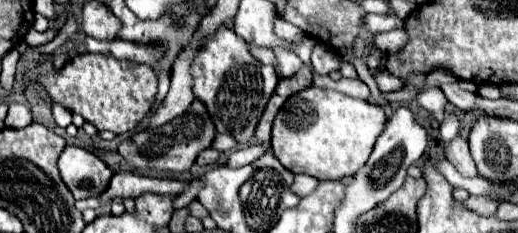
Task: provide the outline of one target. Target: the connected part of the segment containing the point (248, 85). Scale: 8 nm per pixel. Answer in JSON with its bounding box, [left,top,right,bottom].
[192,27,278,145]

